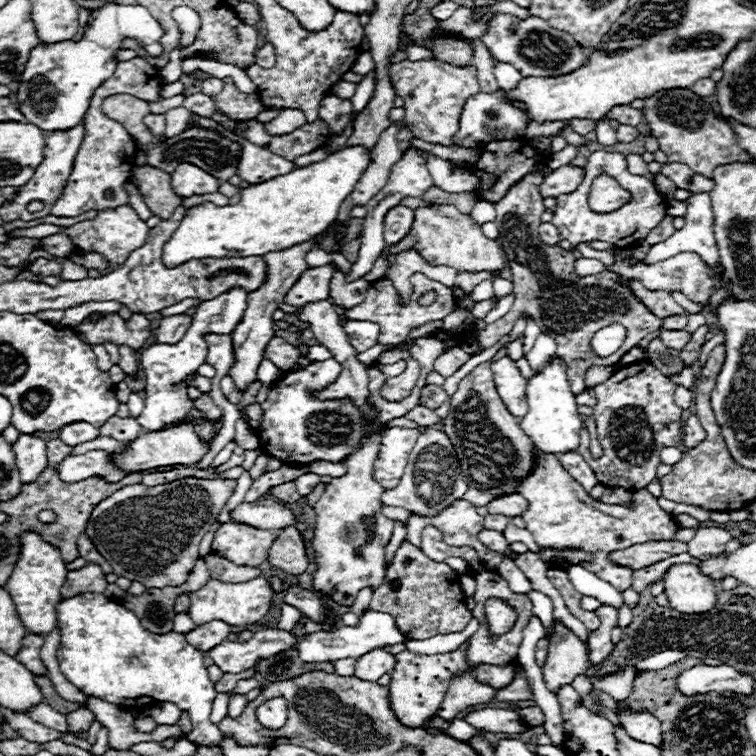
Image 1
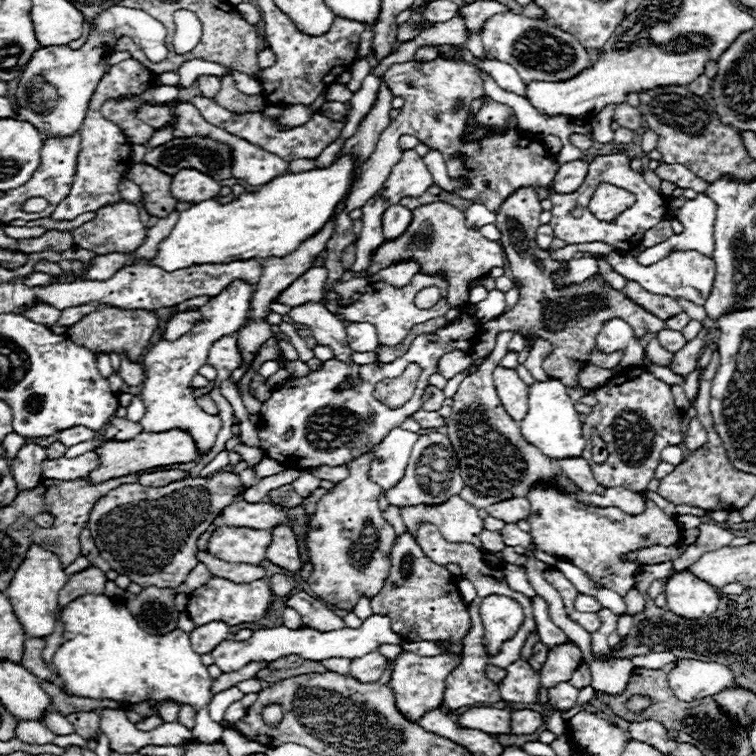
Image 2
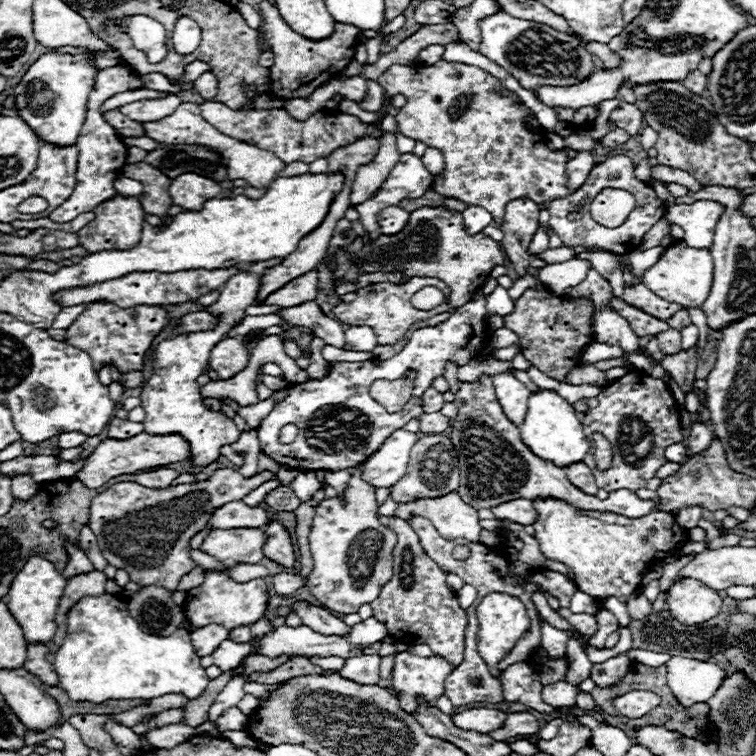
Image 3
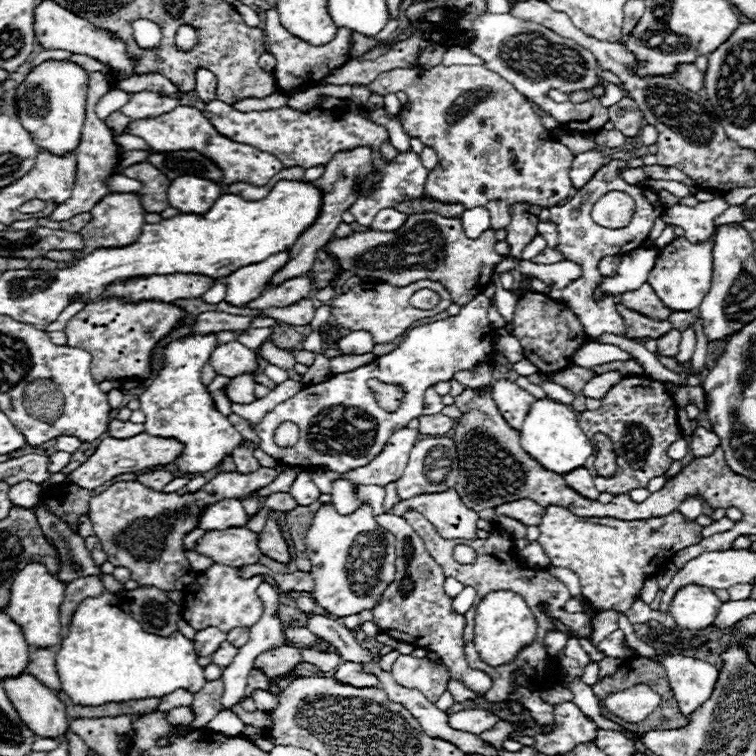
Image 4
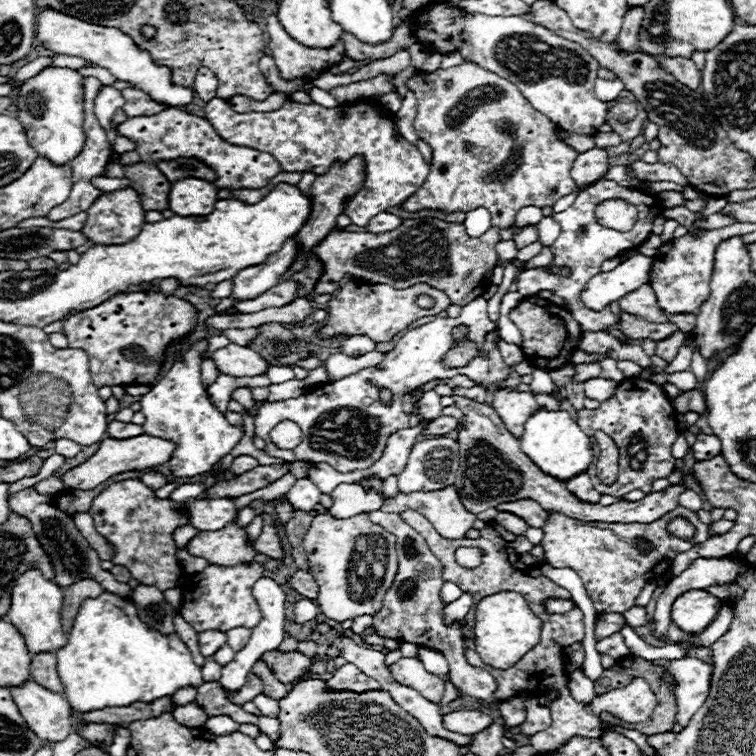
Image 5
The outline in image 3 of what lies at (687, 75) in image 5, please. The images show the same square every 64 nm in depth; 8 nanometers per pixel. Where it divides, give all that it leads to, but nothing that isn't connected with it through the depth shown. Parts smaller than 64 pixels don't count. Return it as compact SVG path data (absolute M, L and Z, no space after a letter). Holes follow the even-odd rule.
M694 70L694 72L690 72L684 80L682 80L682 84L690 90L690 92L696 92L696 94L702 94L704 90L706 90L706 76L702 74L702 72L698 72L698 70Z

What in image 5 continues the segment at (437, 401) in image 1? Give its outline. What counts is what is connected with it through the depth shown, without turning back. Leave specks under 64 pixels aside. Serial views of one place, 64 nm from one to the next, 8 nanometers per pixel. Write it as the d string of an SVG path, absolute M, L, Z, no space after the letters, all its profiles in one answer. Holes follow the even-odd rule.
M434 390L426 392L426 394L422 396L422 400L420 400L420 410L418 410L418 416L420 416L422 420L430 420L430 418L440 416L440 412L442 412L442 406L440 406L440 396L438 396Z

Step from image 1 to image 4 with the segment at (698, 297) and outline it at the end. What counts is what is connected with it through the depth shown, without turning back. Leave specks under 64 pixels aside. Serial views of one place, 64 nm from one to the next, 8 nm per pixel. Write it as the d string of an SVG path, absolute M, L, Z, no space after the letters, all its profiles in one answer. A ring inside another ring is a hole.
M712 234L706 242L692 244L684 236L672 240L668 246L658 250L656 264L648 274L648 284L654 288L664 306L674 312L692 312L698 310L704 296L710 292L712 280L712 248L716 234Z

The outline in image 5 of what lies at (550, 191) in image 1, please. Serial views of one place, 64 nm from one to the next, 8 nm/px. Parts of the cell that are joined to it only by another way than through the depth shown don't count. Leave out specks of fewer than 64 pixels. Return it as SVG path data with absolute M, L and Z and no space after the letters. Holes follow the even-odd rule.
M592 148L582 152L576 162L572 164L570 176L576 180L576 184L588 184L598 180L608 172L608 152L604 148Z

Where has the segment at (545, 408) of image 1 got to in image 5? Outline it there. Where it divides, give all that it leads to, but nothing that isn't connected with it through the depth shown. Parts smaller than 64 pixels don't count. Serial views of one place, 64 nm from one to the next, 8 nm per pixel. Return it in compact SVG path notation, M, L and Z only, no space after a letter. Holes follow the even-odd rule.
M538 410L536 414L532 414L528 418L528 422L524 424L524 434L520 436L520 446L522 452L548 476L556 478L556 480L570 480L578 474L584 474L588 470L588 466L592 464L592 444L590 438L578 428L576 420L568 414L568 412L548 412L548 410Z

